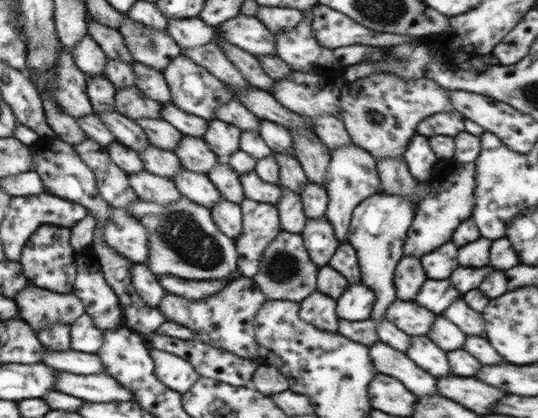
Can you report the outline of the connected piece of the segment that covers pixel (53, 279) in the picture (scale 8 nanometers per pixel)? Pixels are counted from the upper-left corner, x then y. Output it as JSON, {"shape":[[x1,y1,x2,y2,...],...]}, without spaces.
{"shape":[[53,224,39,227,25,243,21,251,20,265,23,275,29,283,51,292,65,294,72,293,76,281,76,258,78,254,70,245,71,229,61,228]]}

